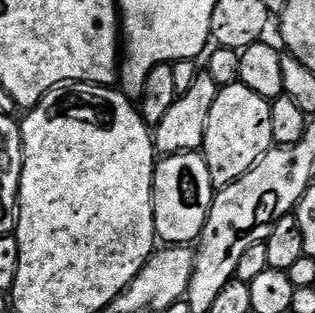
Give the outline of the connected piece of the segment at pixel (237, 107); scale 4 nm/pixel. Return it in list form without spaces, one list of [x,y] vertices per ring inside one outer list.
[[[241,82],[219,88],[216,102],[212,102],[212,111],[208,113],[208,126],[204,126],[204,142],[200,149],[208,162],[208,174],[212,174],[215,189],[236,182],[236,178],[252,170],[252,166],[275,147],[270,105],[271,101],[256,94],[256,90],[248,90]]]

